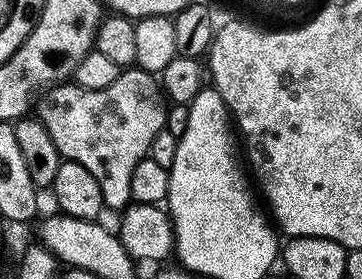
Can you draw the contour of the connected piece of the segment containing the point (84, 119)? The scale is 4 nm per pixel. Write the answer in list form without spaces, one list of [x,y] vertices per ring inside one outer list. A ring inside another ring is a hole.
[[[131,67],[125,68],[105,89],[84,89],[65,83],[47,90],[38,101],[38,120],[54,139],[64,161],[86,167],[98,179],[105,210],[123,211],[133,204],[134,170],[138,163],[149,160],[154,139],[168,127],[169,108],[157,74]]]

